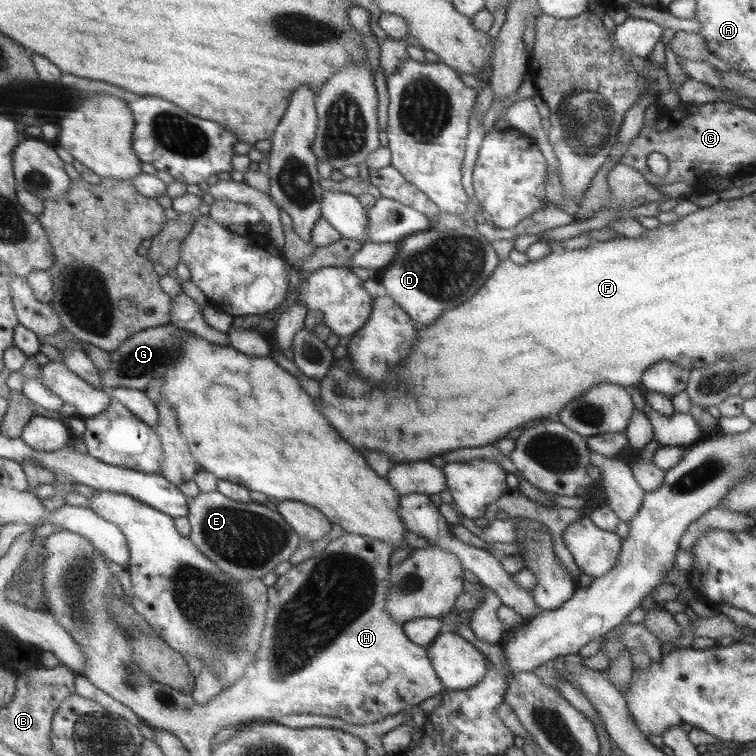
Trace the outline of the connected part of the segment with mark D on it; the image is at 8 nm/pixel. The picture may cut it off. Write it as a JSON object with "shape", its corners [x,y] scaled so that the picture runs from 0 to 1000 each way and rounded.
{"shape":[[[611,296],[602,304],[570,299],[565,304],[541,308],[525,320],[525,335],[520,345],[507,357],[501,378],[528,407],[533,407],[533,413],[538,413],[546,431],[554,435],[570,430],[586,410],[599,407],[615,399],[623,389],[628,389],[628,384],[636,380],[644,366],[653,360],[659,347],[651,323],[619,298]]]}

